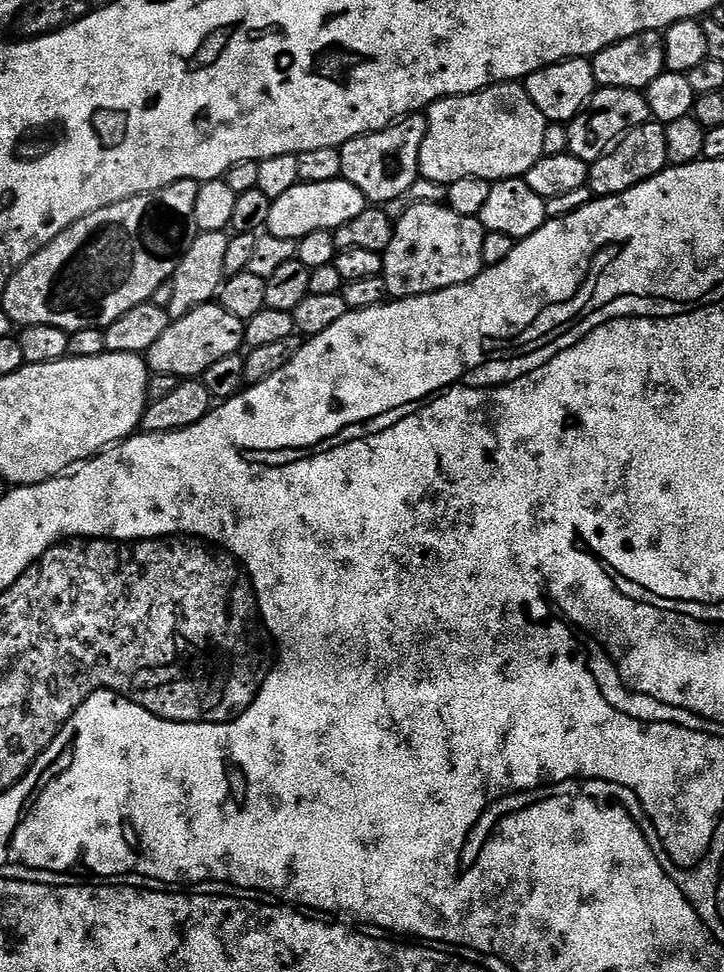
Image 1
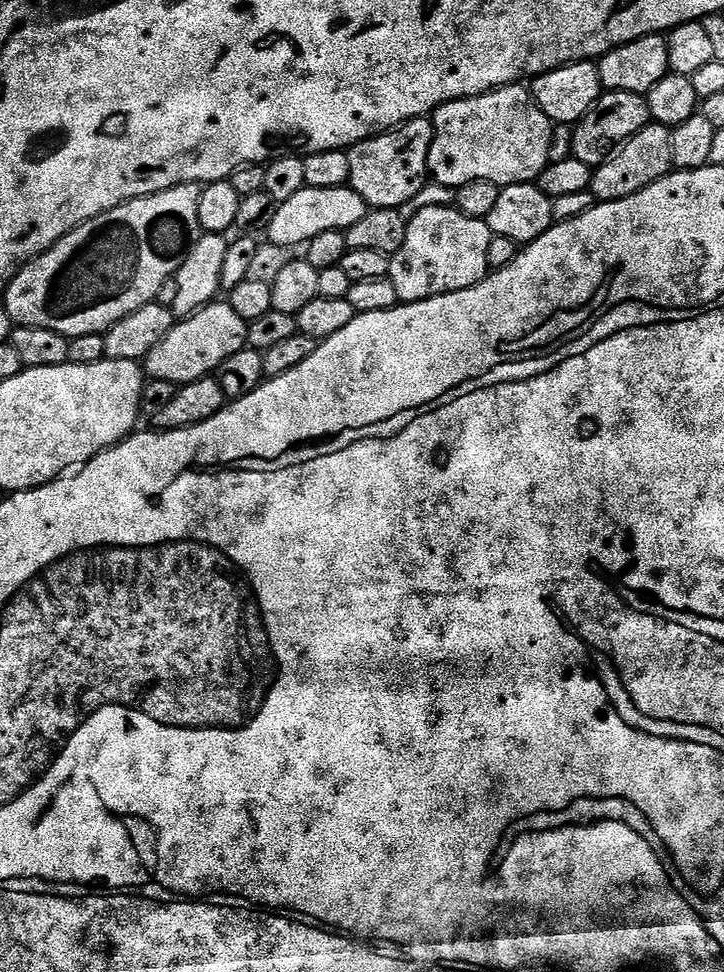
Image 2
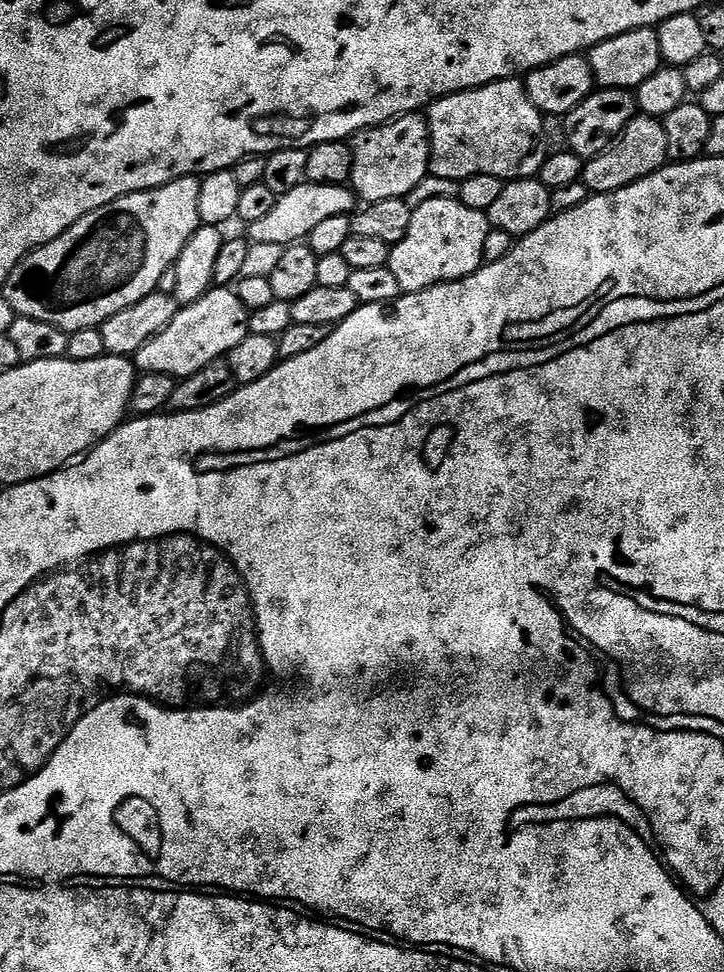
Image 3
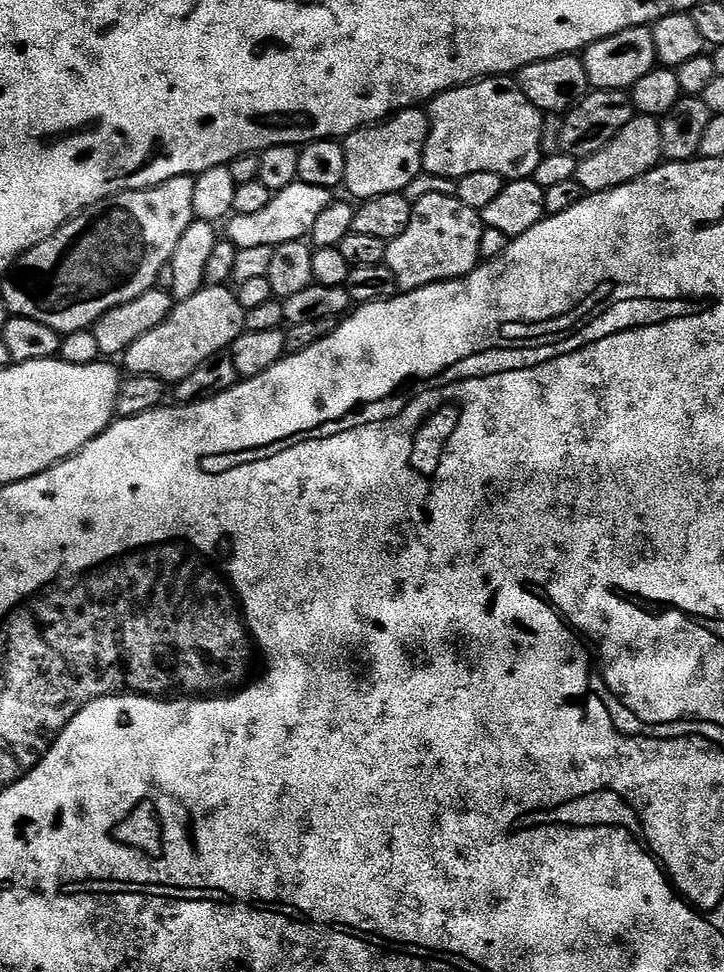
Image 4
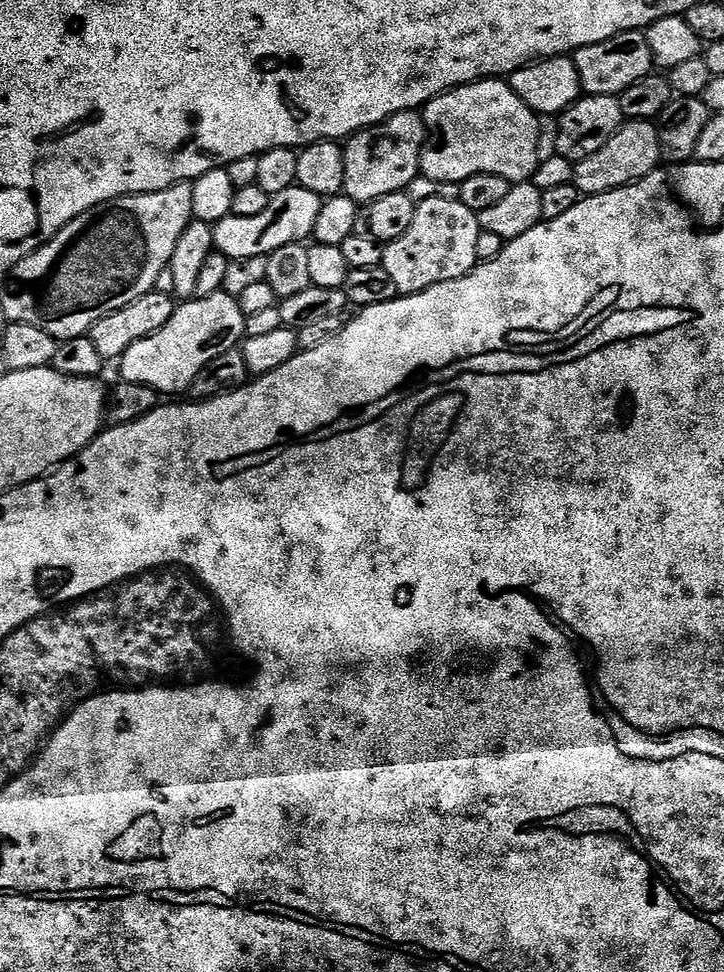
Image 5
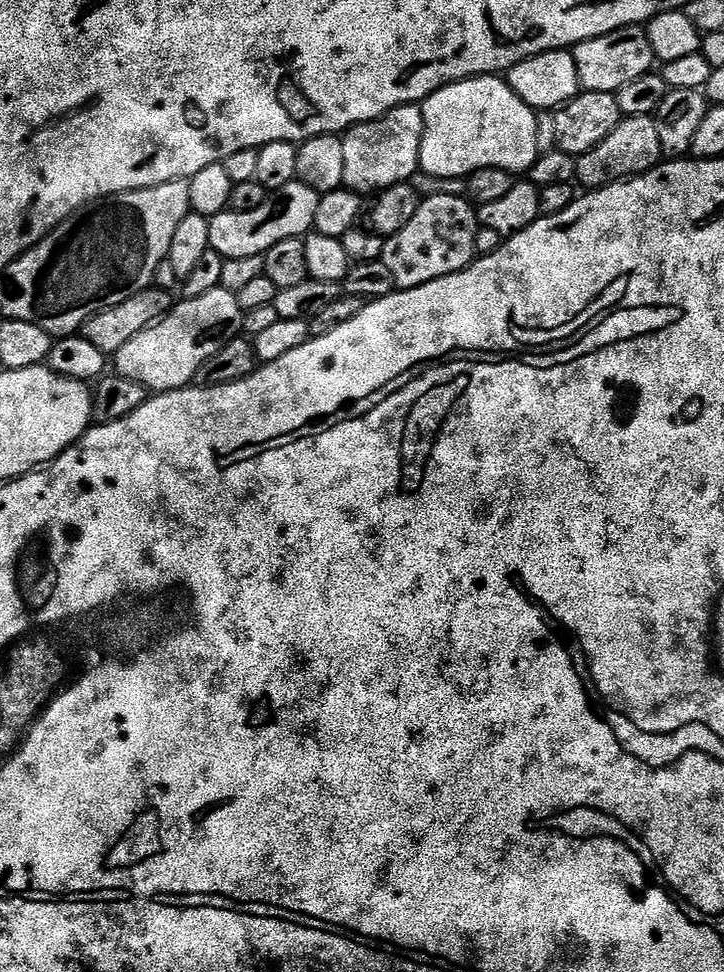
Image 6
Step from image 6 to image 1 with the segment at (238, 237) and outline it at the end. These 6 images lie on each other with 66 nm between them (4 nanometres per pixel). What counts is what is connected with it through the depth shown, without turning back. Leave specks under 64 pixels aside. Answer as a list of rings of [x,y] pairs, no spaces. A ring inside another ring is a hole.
[[[343,178],[334,182],[295,184],[282,198],[272,202],[270,210],[270,222],[267,235],[274,238],[286,238],[299,242],[306,238],[306,234],[315,232],[335,233],[336,229],[346,226],[346,222],[354,222],[366,209],[370,207],[370,201],[348,180]]]

